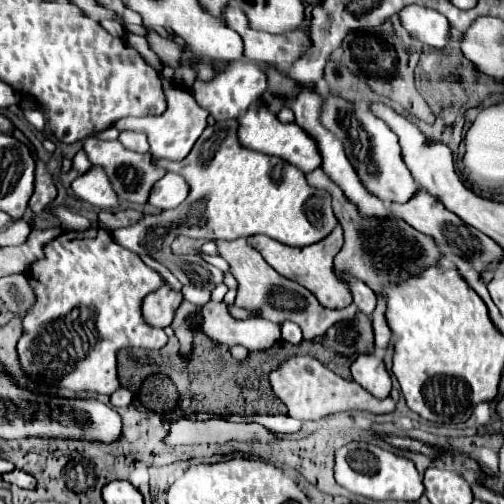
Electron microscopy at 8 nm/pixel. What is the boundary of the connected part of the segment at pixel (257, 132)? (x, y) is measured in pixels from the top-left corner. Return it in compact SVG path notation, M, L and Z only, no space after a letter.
M255 100L237 122L239 122L237 138L241 146L269 154L269 156L279 156L281 160L297 166L303 172L311 172L313 168L319 168L321 158L319 158L317 144L313 142L313 138L309 138L297 124L281 124L277 116L265 106L263 100Z

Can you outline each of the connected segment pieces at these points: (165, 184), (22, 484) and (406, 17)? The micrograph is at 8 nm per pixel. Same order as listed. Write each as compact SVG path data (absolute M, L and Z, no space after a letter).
M167 172L161 180L153 184L153 190L149 194L149 204L155 206L157 210L173 210L185 200L187 194L189 186L185 184L185 180L175 172Z
M13 470L13 472L3 474L3 480L13 486L19 486L19 488L35 488L35 484L37 484L33 476L29 476L27 472L21 472L21 470Z
M415 4L411 8L403 8L399 12L401 22L405 26L405 30L421 40L427 46L433 46L437 50L445 48L449 42L449 20L445 20L443 14L439 14L437 10L431 8L417 8Z

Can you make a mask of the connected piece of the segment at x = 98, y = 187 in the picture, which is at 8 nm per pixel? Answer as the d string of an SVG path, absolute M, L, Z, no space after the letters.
M91 168L91 172L81 174L71 184L71 188L81 200L95 204L99 208L117 208L119 206L117 194L113 192L111 182L105 176L105 172L101 172L101 168Z

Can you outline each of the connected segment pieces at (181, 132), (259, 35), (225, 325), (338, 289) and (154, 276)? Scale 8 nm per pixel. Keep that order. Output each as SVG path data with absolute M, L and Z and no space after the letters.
M163 80L165 94L167 94L167 110L161 116L145 116L145 118L125 118L119 120L115 128L119 130L131 130L131 132L143 132L149 138L149 152L155 158L167 158L167 160L183 160L189 150L193 148L195 140L201 136L201 132L207 126L209 112L201 108L193 94L187 92L183 86L171 86Z
M235 6L225 8L225 20L229 28L233 28L243 38L245 44L243 54L247 60L253 62L271 62L277 66L285 66L299 60L311 48L311 40L305 32L309 22L309 10L305 12L305 20L301 22L301 26L285 34L253 30L249 26L249 18L245 16L245 12L241 12L241 8Z
M207 302L201 308L201 330L219 344L243 344L247 350L267 350L281 338L281 328L263 318L235 320L227 312L225 302Z
M337 226L337 232L333 232L333 236L329 236L329 240L323 240L321 244L313 244L309 248L289 248L269 236L249 236L247 242L249 242L249 246L253 246L261 252L261 256L265 258L265 262L273 270L277 270L281 276L305 286L309 292L315 294L315 298L323 306L333 308L333 310L341 310L351 304L349 290L345 288L345 284L341 284L337 280L337 276L333 276L333 258L343 248L343 230L339 226Z
M89 228L83 232L61 232L45 248L45 258L37 260L27 274L29 284L35 290L37 304L33 312L23 318L25 334L17 344L21 364L29 376L41 376L55 386L59 394L113 394L119 388L117 382L117 352L121 348L163 348L167 334L161 328L145 324L141 314L143 298L163 284L163 278L149 266L145 266L137 254L119 246L103 228Z

